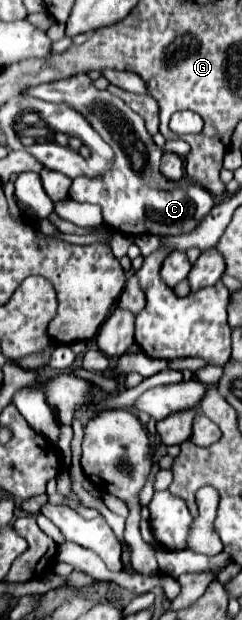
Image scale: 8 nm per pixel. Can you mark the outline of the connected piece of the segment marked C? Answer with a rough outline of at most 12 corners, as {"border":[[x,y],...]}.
{"border":[[87,74],[25,94],[71,104],[115,152],[71,200],[125,236],[191,232],[213,196],[161,174],[141,116]]}

